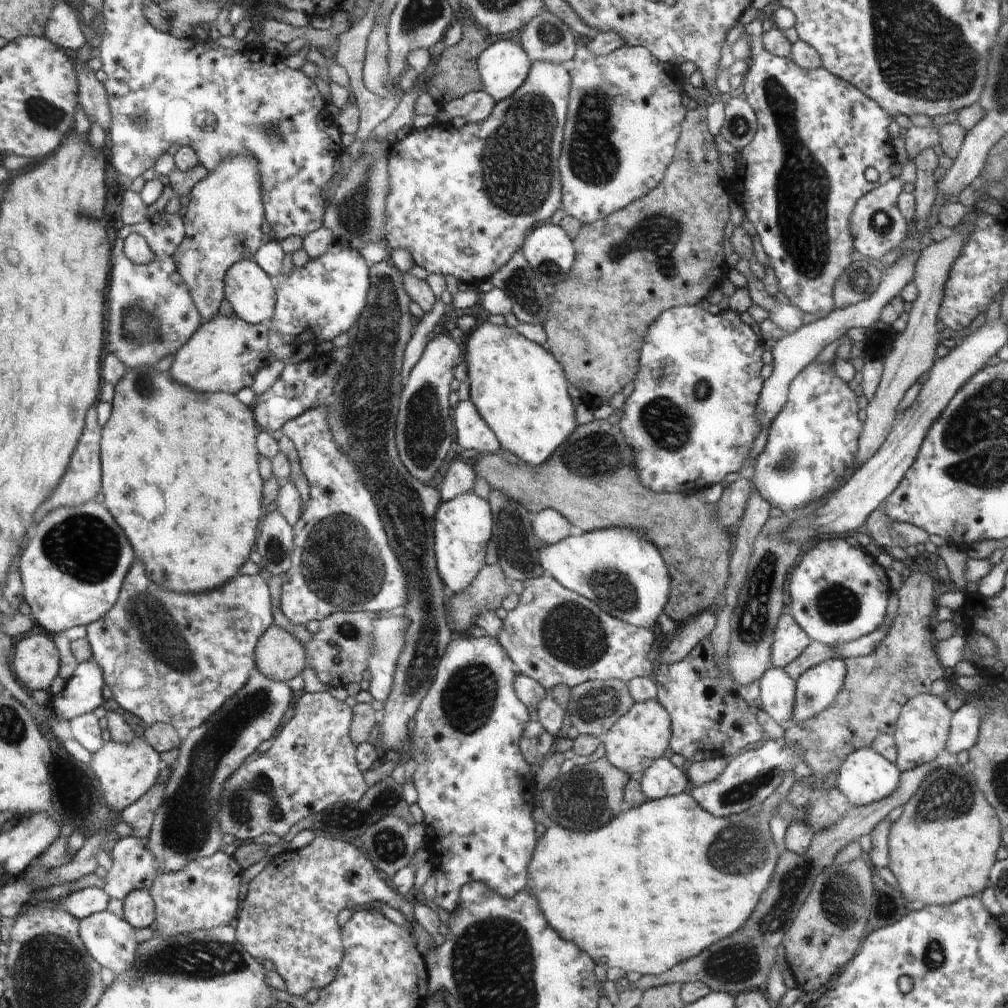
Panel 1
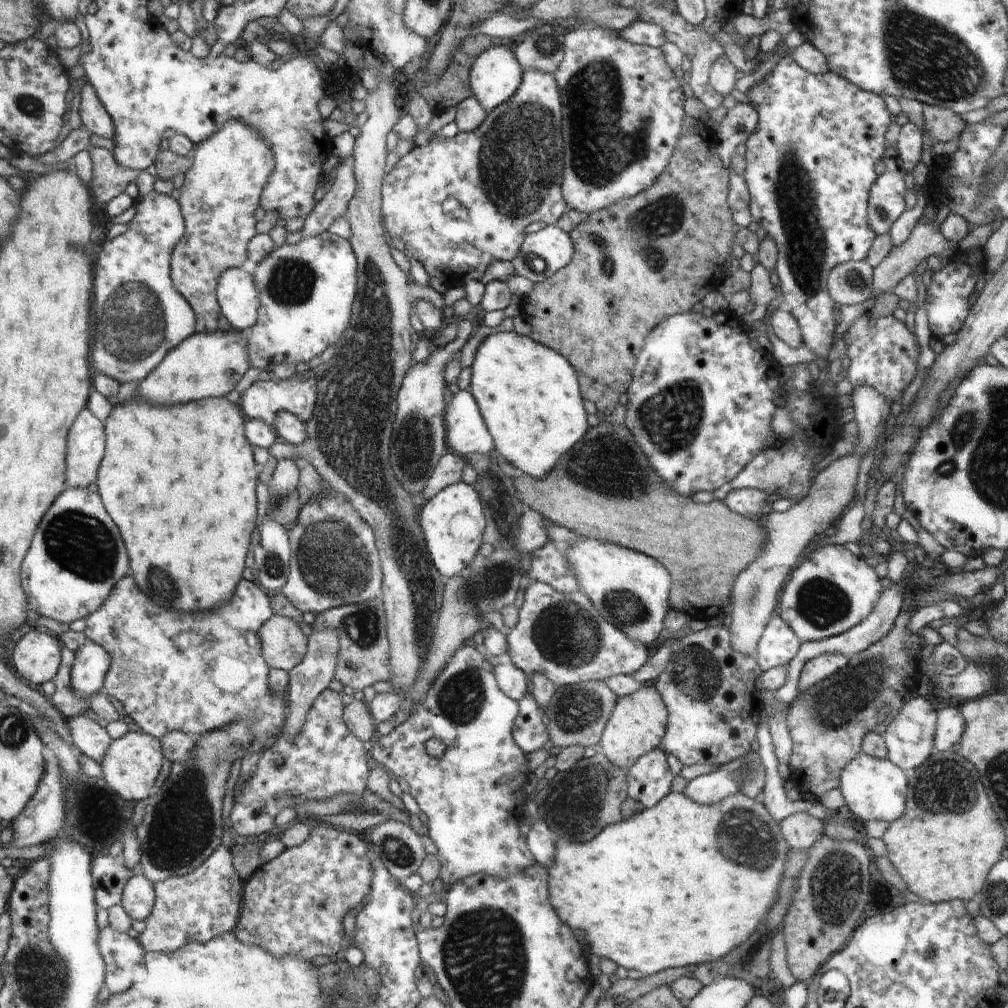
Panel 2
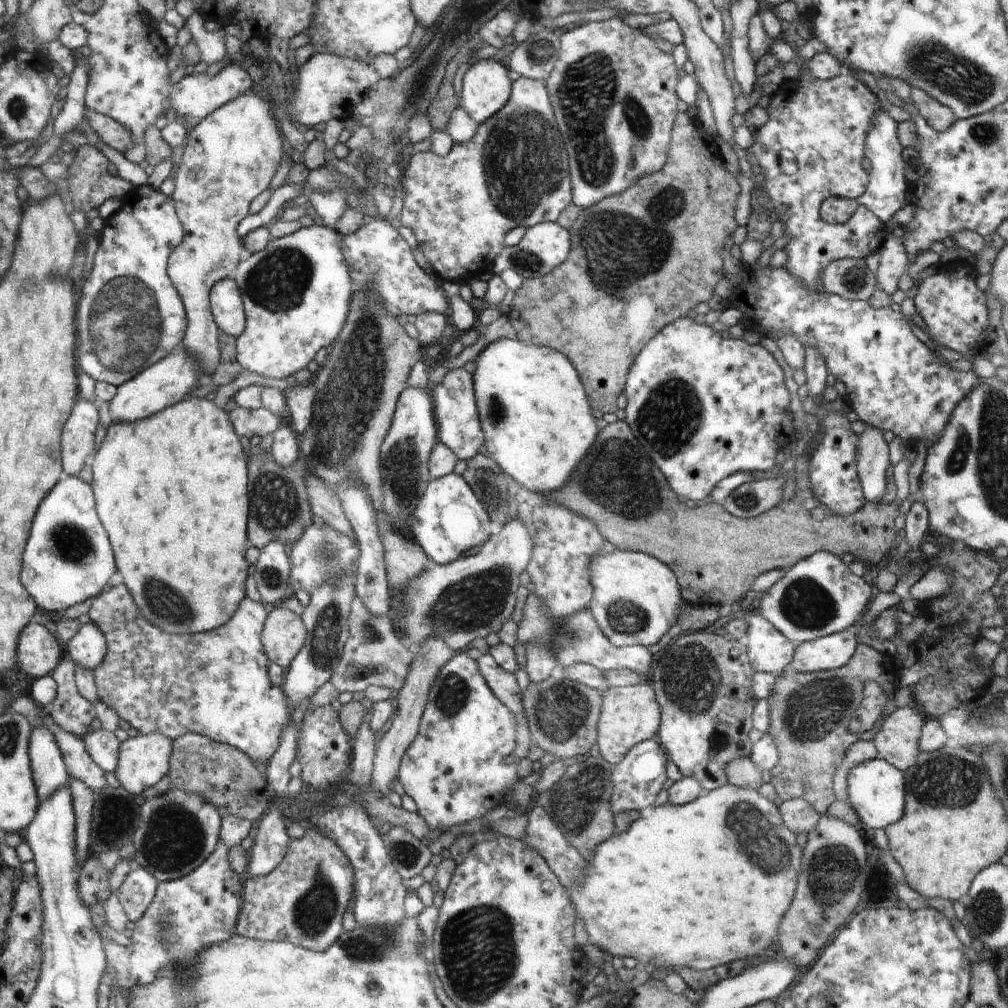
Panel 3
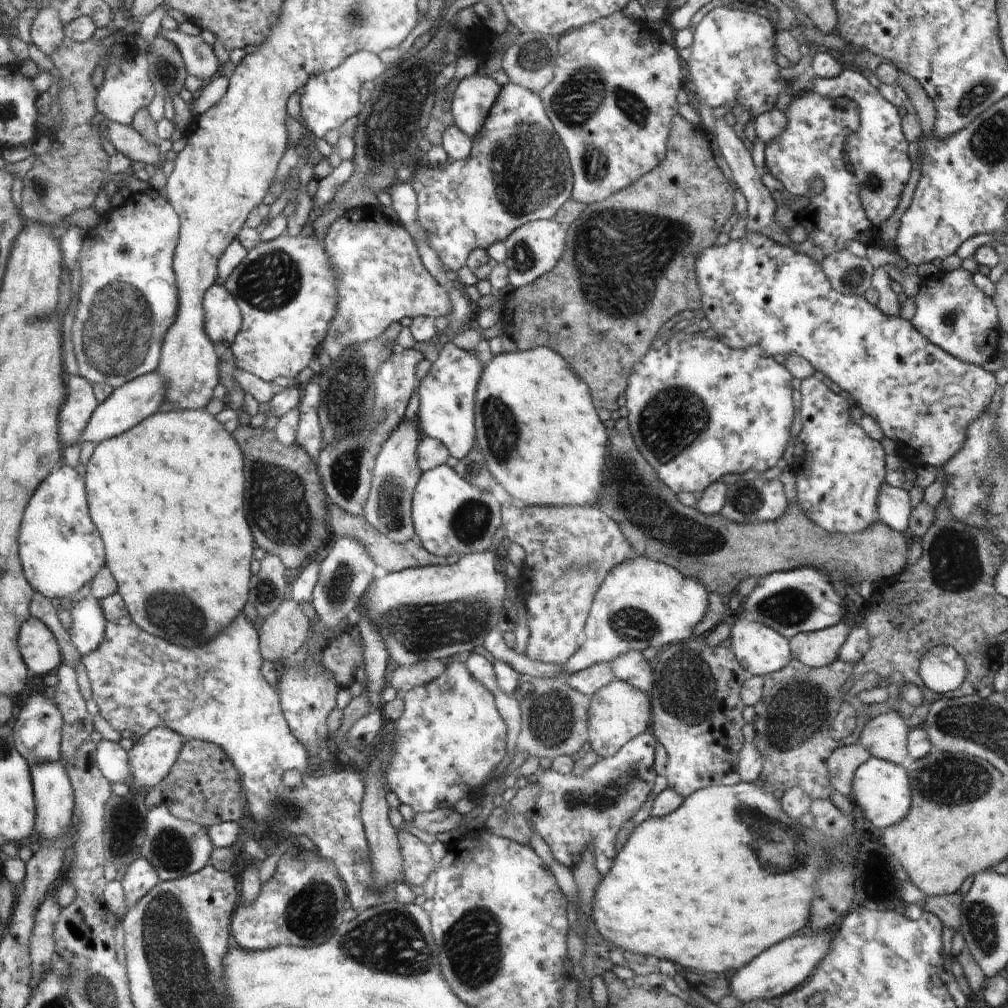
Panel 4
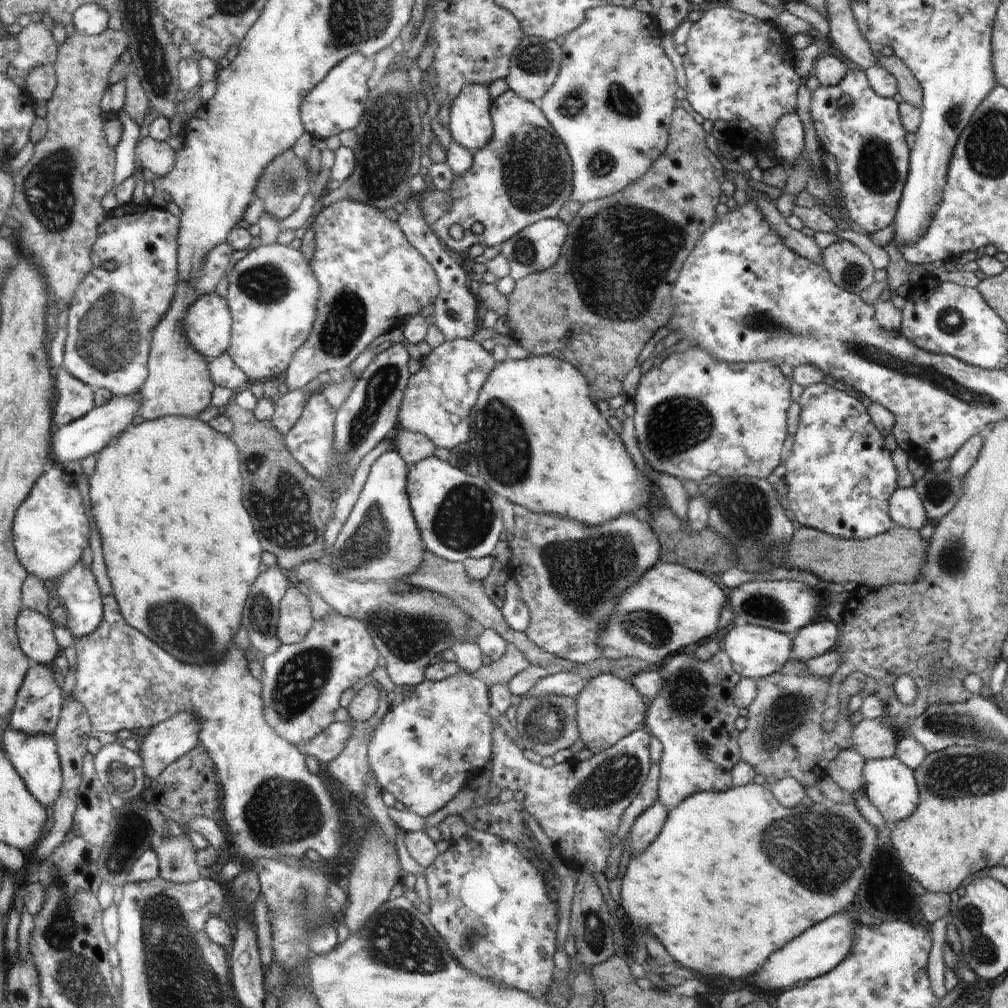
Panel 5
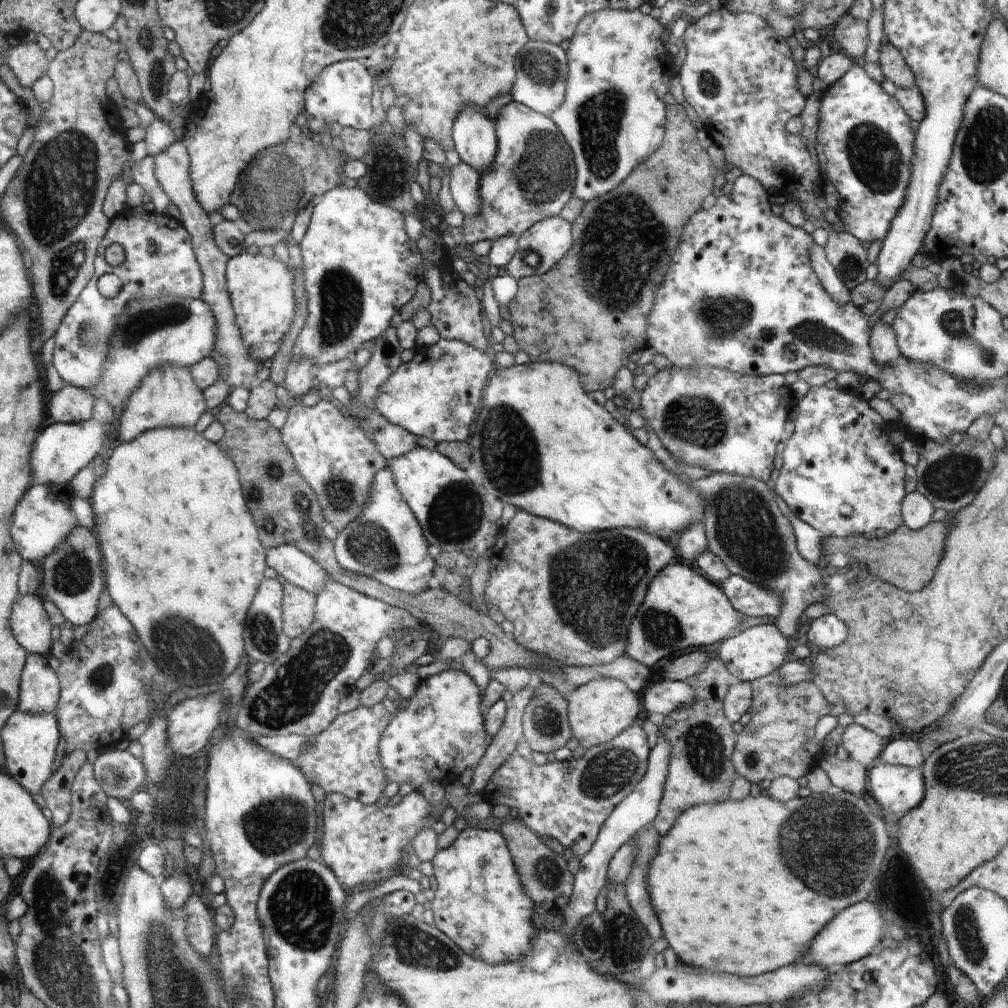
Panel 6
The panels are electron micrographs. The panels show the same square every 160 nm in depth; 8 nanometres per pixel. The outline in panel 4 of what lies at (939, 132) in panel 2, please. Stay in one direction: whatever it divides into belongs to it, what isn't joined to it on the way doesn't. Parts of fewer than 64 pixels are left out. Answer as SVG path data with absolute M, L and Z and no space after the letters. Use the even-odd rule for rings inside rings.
M898 70L897 84L904 89L904 92L911 100L915 108L915 114L922 125L922 136L920 136L918 144L928 133L932 133L935 127L935 118L937 110L926 91L922 88L921 83L918 82L912 75Z

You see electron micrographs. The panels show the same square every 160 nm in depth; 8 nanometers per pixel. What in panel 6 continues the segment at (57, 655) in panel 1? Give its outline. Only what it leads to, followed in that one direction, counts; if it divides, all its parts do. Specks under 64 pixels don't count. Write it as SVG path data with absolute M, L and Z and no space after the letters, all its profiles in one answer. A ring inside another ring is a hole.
M21 595L14 606L12 626L16 630L16 638L20 638L29 653L50 657L55 643L52 642L55 624L45 600L38 595Z

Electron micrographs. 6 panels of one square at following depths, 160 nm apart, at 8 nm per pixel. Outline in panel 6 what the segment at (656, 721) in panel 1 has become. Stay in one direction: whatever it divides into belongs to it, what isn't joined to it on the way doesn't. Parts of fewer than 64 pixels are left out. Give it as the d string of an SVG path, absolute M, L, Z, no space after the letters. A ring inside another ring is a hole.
M615 678L591 680L576 688L568 701L568 718L571 719L572 730L575 731L579 745L586 749L614 740L624 729L628 729L634 724L634 718L638 714L640 714L640 700L638 700L636 692L627 683Z

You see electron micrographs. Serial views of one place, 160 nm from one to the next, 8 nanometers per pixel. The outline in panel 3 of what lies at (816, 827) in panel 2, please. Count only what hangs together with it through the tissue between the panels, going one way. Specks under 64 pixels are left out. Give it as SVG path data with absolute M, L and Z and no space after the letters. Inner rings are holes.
M790 799L779 806L782 822L790 830L801 833L812 831L818 824L820 815L804 799Z

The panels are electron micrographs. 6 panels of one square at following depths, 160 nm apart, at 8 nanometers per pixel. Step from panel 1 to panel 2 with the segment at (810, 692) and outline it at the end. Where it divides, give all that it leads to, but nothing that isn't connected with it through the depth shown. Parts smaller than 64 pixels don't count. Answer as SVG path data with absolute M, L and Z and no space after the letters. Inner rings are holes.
M822 654L812 658L804 664L800 672L799 692L811 689L818 682L827 681L832 674L839 673L840 670L847 669L851 658L844 654Z

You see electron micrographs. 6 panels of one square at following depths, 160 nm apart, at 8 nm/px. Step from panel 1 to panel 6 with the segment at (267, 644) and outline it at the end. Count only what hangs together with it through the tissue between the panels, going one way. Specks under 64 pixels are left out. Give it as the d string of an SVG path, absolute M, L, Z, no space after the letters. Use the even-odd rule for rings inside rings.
M283 581L282 628L290 639L310 629L315 620L314 595L310 591Z

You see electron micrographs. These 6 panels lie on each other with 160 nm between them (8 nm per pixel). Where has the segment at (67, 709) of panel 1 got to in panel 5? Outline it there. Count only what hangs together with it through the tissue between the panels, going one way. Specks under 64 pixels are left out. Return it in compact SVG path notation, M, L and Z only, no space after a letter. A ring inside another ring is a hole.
M82 562L78 563L71 571L68 571L58 582L58 594L61 604L64 604L69 612L67 627L76 637L89 637L102 625L105 619L105 596L99 585L99 580L91 566L88 570Z

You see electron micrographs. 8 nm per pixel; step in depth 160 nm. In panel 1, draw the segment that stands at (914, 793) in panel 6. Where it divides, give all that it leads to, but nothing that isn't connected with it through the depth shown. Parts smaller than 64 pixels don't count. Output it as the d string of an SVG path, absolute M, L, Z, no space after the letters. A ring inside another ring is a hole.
M871 747L860 748L843 762L837 774L837 789L848 798L854 807L866 806L892 797L900 788L902 772L895 763L889 762L883 755Z

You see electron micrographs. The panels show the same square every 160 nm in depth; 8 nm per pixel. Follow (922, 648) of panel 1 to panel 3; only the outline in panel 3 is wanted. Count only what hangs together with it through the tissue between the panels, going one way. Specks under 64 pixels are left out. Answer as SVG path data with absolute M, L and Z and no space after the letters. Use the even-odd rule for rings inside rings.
M862 643L856 645L855 654L851 658L850 661L847 662L846 665L841 666L839 669L830 669L829 671L814 671L813 673L800 673L798 671L794 671L792 669L786 669L780 677L776 677L777 681L775 682L775 689L773 690L773 694L768 698L771 702L771 723L770 728L767 730L768 734L774 739L774 742L777 744L779 750L779 761L778 764L771 770L772 772L772 780L770 783L776 789L776 792L780 798L785 801L790 799L804 799L816 812L821 816L826 814L827 810L830 808L832 804L834 804L834 792L832 792L832 778L835 778L835 774L839 772L840 766L843 765L844 760L847 758L847 750L851 748L852 745L855 744L858 740L863 741L872 741L878 732L878 728L874 726L871 730L865 731L864 734L856 734L852 732L848 732L848 722L850 722L850 718L853 718L853 715L858 710L858 706L860 706L860 702L864 697L864 684L868 682L868 680L876 680L878 682L878 678L880 678L880 682L893 682L894 687L896 686L896 680L900 675L900 664L896 661L893 656L889 656L888 654L878 652L874 650L872 647L868 645L863 645Z

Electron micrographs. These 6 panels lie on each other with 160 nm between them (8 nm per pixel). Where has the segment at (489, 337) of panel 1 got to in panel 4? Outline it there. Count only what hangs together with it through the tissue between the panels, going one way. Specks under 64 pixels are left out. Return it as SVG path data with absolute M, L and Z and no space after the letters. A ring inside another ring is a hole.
M548 347L504 351L484 364L476 389L476 442L487 469L512 499L521 504L588 506L600 490L600 466L606 432L598 420L589 386L563 355Z

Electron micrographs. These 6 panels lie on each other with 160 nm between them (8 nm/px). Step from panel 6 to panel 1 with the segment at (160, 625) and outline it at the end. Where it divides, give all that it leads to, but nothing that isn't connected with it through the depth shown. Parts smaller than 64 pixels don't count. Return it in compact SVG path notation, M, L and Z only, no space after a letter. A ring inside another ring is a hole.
M158 366L146 369L130 371L122 380L122 384L116 387L113 401L114 412L108 424L103 430L103 493L106 496L106 506L116 514L116 520L124 530L128 530L128 538L132 538L132 546L136 546L138 558L146 562L148 574L152 574L152 580L164 586L166 592L210 592L210 589L220 589L226 585L230 578L238 574L238 568L248 560L248 554L254 546L258 522L262 516L262 478L258 472L258 430L254 422L255 414L250 412L234 394L206 393L190 390L176 382L170 370L162 372Z

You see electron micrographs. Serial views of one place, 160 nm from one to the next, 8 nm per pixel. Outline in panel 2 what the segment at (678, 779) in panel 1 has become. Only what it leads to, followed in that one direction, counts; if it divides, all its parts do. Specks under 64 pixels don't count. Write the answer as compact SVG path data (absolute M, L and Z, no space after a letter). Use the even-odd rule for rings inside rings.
M662 749L644 754L635 765L628 768L627 797L640 802L643 809L659 805L670 792L672 772L666 764L666 754Z

